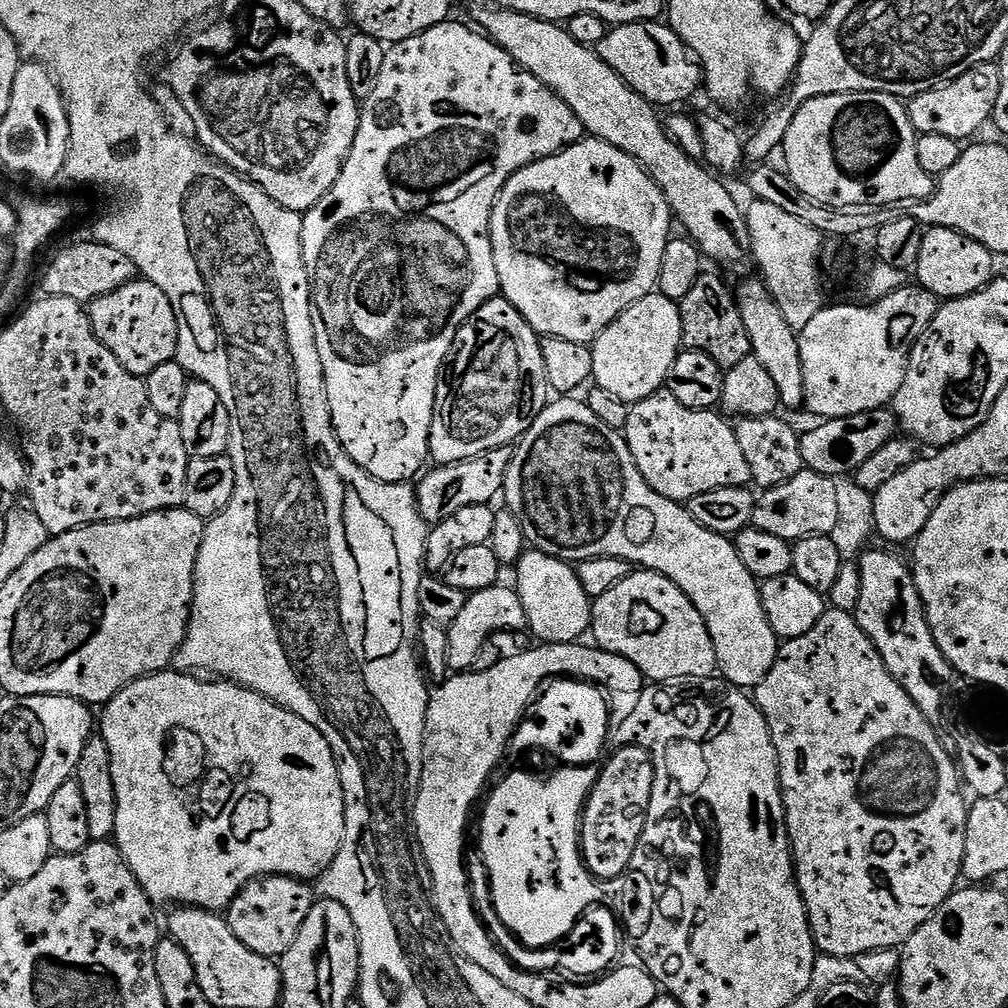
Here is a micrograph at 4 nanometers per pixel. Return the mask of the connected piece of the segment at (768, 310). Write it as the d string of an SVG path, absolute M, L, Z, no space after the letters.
M763 279L748 280L738 288L738 303L742 322L746 322L746 334L750 334L752 343L752 355L762 362L764 369L770 373L770 379L774 386L778 386L778 398L781 405L788 408L805 407L804 383L802 382L802 358L800 357L800 337L797 329L782 318L782 310L774 302L774 298L768 293L768 288Z

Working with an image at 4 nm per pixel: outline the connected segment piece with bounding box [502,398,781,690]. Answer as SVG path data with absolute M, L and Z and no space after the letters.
M576 398L553 399L540 411L538 418L528 427L527 432L520 437L515 445L510 470L506 470L502 500L508 503L505 504L507 511L512 512L514 518L518 518L525 541L535 551L545 552L551 556L556 556L560 560L579 562L590 558L602 558L603 556L606 558L622 558L628 561L629 565L639 566L649 572L657 572L659 576L670 578L670 582L678 585L686 594L686 598L690 598L690 602L694 602L698 614L702 614L702 618L706 622L706 630L710 630L710 638L714 642L714 654L716 655L716 667L719 675L738 689L755 689L756 685L762 682L762 678L766 678L766 674L770 674L770 670L776 661L776 653L780 650L781 641L774 634L774 630L766 618L766 610L760 601L760 584L756 577L750 574L750 570L746 570L742 558L738 558L735 543L727 536L706 530L689 514L683 503L666 498L662 494L658 494L658 490L651 488L646 482L646 478L642 478L642 474L634 462L634 454L630 454L630 446L628 440L624 437L623 431L606 426L606 422L602 422L602 418L595 417L594 410L590 410L590 406L583 399L572 399Z

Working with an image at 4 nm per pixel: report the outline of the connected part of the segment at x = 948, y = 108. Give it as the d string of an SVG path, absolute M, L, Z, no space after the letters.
M999 63L979 64L966 74L962 74L957 80L952 80L949 84L942 84L939 88L932 89L931 92L923 92L911 97L907 101L906 107L910 122L916 127L917 133L921 136L926 134L942 134L946 138L954 138L961 142L967 141L967 136L972 136L984 123L992 120L992 112L996 108L996 103L1000 97L1000 66Z

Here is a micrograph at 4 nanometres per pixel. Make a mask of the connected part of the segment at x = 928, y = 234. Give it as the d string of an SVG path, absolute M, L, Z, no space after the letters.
M928 228L922 238L922 250L918 250L918 262L914 269L919 287L925 288L941 301L957 300L975 292L981 292L994 279L992 273L994 253L974 238L949 228Z

